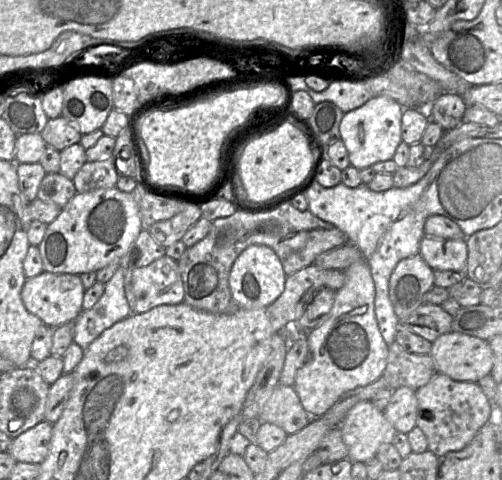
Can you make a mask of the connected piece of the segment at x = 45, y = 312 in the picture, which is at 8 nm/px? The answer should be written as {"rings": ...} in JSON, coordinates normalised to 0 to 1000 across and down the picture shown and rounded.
{"rings":[[[86,565],[78,573],[52,581],[42,604],[42,623],[60,652],[108,685],[131,673],[147,671],[157,660],[165,648],[167,610],[169,602],[159,573]]]}

